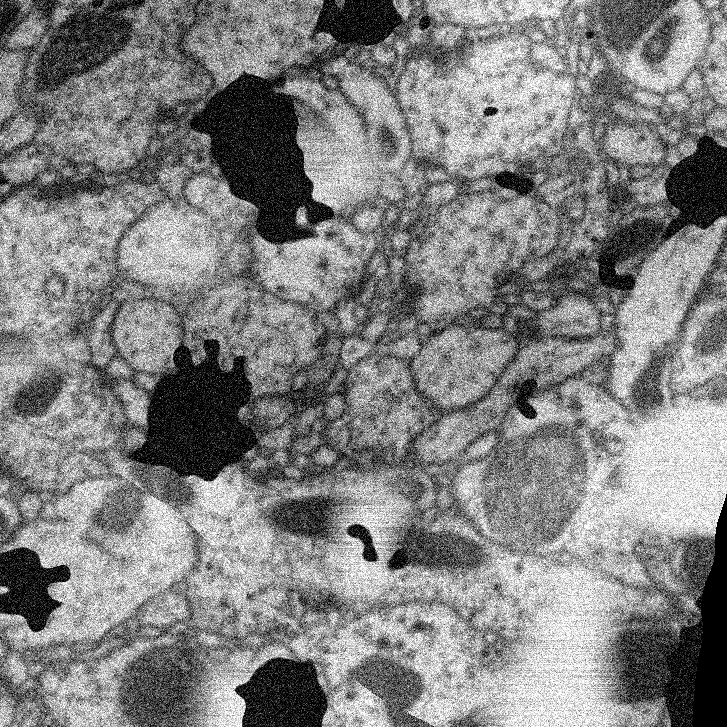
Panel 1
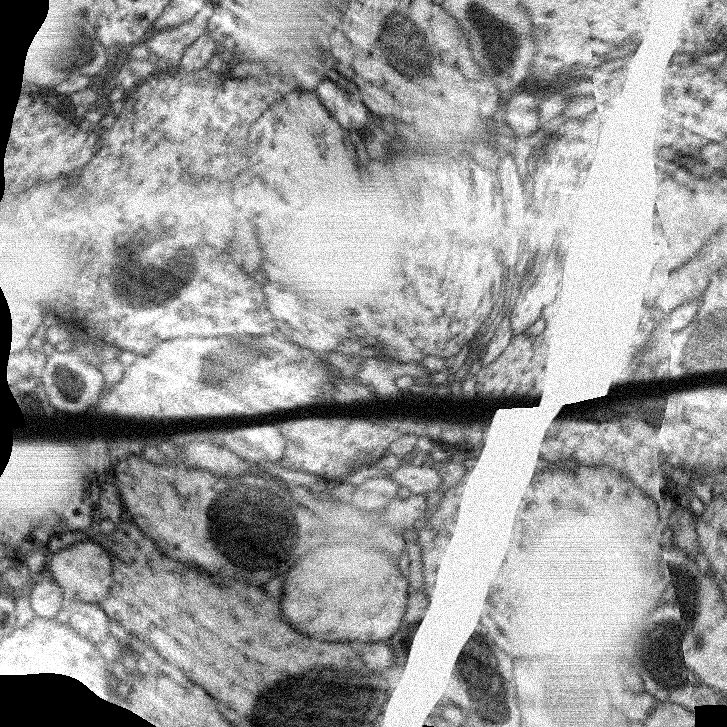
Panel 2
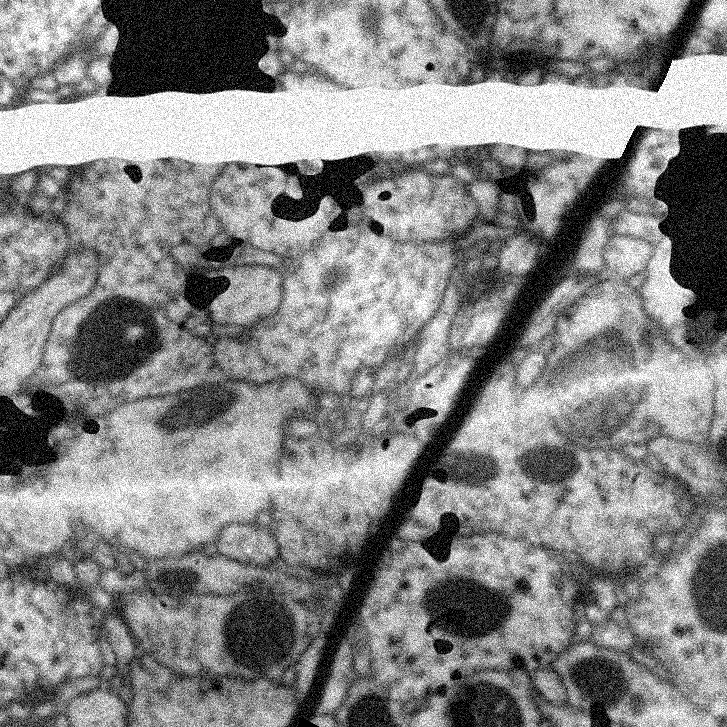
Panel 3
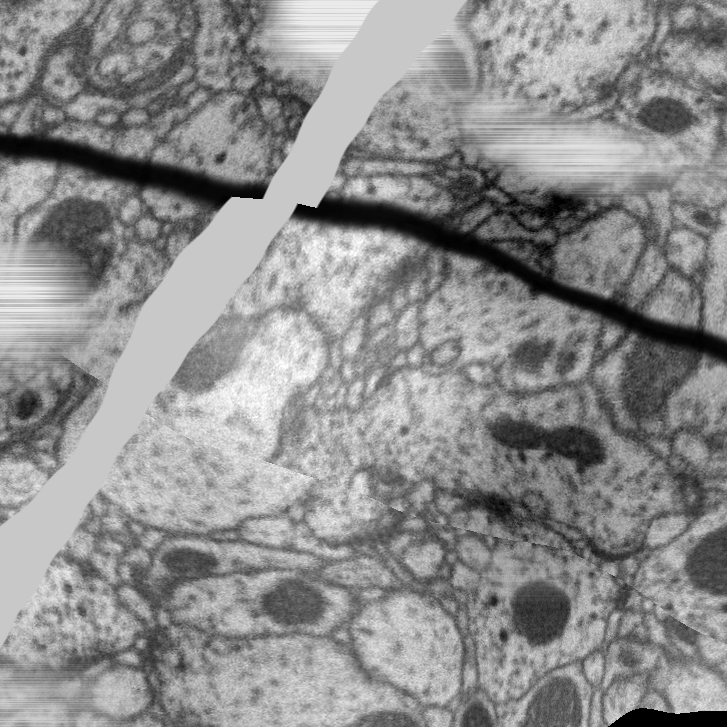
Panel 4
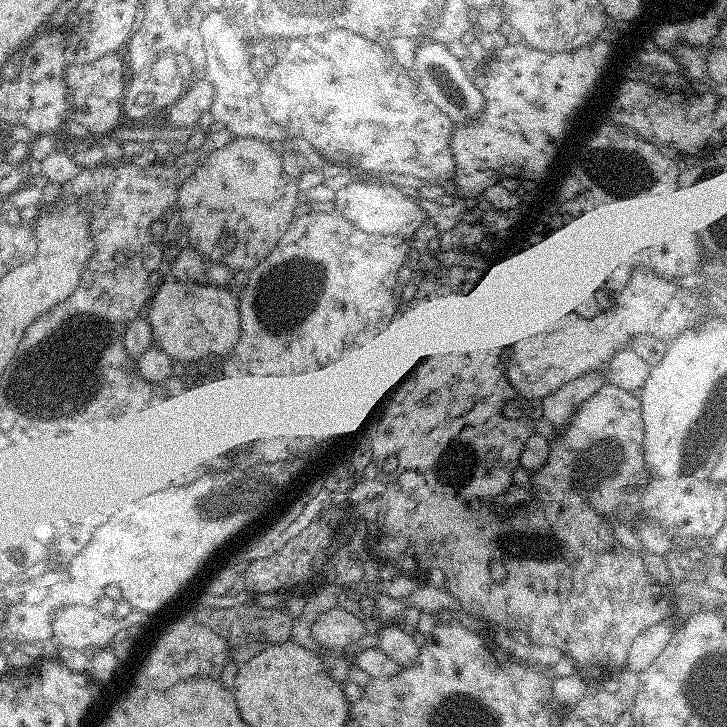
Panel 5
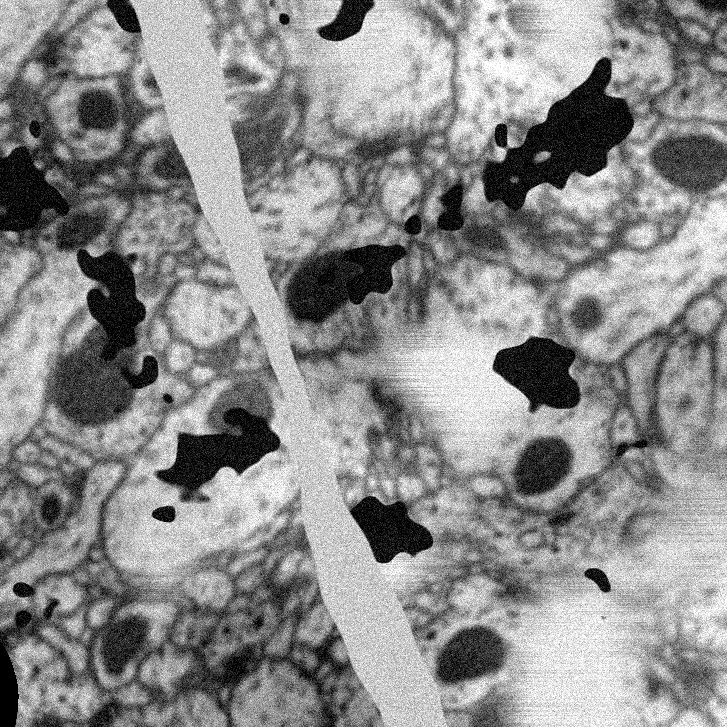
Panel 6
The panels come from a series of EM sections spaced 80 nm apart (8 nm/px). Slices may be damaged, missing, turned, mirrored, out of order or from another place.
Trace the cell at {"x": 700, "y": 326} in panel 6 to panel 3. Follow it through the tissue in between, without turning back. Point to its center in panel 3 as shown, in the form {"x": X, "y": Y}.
{"x": 628, "y": 255}

